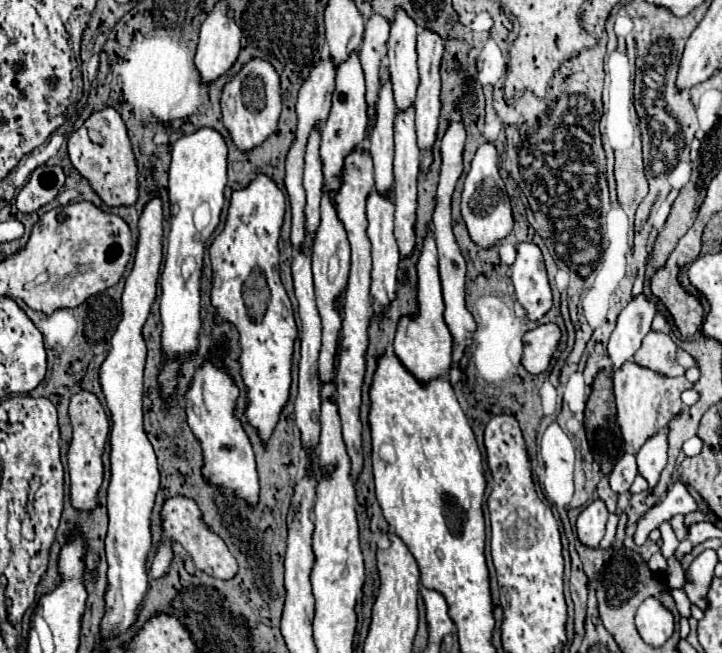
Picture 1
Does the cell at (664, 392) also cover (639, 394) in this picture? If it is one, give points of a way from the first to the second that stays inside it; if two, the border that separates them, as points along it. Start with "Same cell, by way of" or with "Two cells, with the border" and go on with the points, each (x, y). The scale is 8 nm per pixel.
Same cell, by way of (652, 391)

